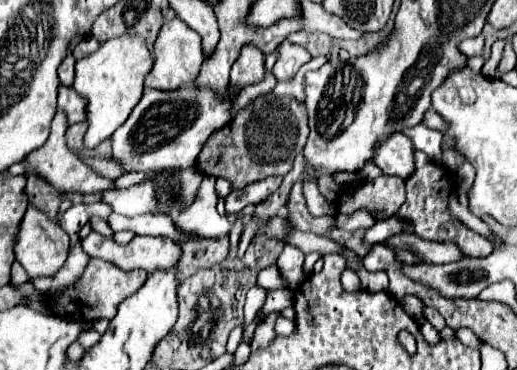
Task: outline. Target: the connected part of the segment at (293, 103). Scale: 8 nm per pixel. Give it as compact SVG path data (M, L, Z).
M269 92L241 108L223 130L211 136L211 142L201 150L195 168L199 168L203 176L227 178L233 188L245 188L267 176L285 176L291 170L295 156L303 152L307 134L307 110L303 104L291 96L277 100L277 96Z

